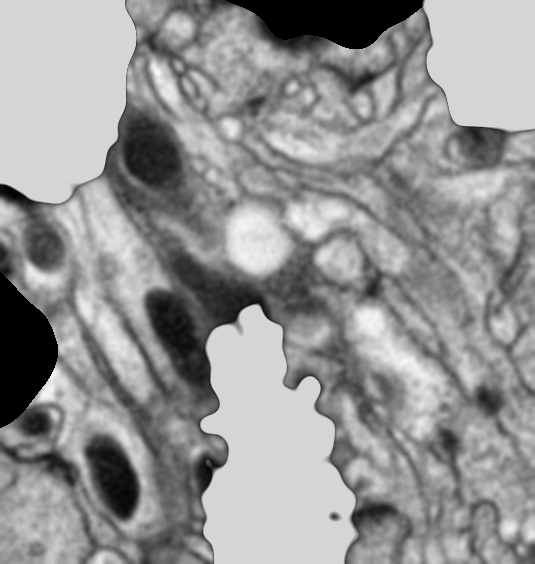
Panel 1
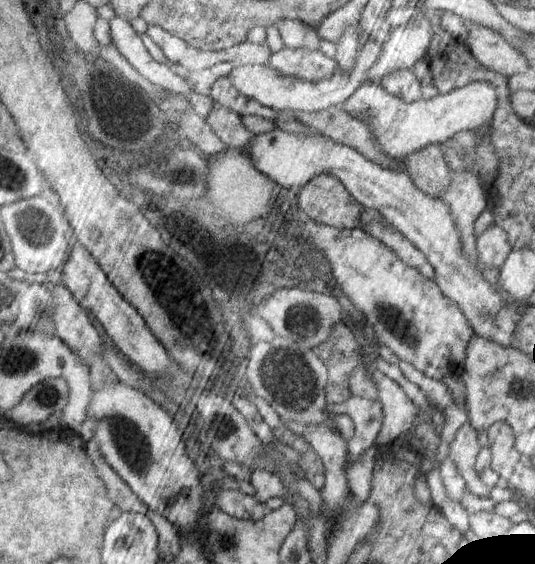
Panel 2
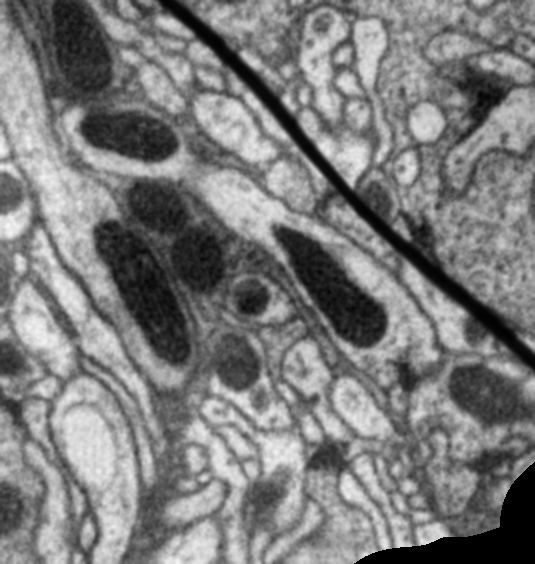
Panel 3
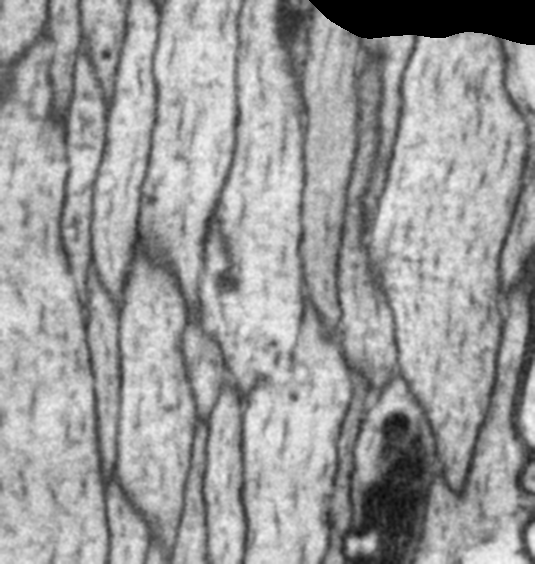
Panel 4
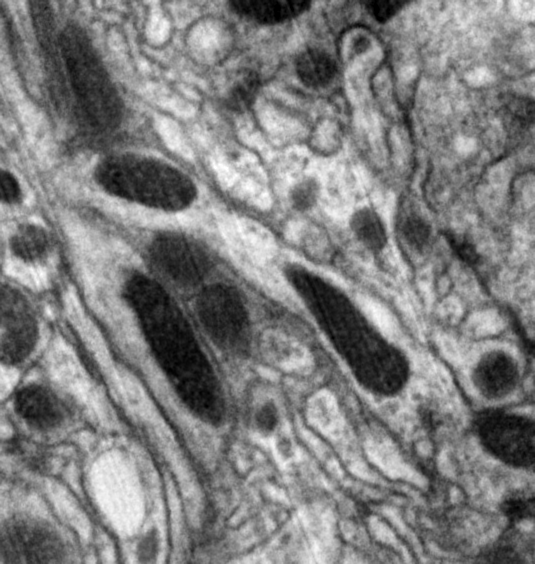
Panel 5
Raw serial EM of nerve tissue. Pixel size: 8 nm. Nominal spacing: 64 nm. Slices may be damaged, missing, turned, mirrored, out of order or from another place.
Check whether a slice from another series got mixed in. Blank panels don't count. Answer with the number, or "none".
4

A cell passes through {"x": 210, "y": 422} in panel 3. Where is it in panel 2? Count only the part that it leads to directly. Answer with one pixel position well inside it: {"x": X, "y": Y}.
{"x": 368, "y": 414}

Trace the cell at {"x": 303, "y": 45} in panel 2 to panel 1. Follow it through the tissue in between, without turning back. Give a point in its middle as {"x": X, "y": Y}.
{"x": 331, "y": 88}

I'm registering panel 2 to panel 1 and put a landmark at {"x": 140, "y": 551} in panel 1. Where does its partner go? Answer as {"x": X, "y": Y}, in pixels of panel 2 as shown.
{"x": 161, "y": 511}

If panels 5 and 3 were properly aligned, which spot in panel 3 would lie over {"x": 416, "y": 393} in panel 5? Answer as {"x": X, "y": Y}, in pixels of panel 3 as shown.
{"x": 394, "y": 347}

